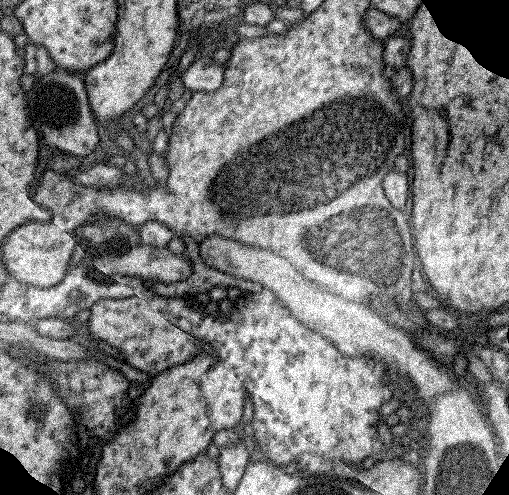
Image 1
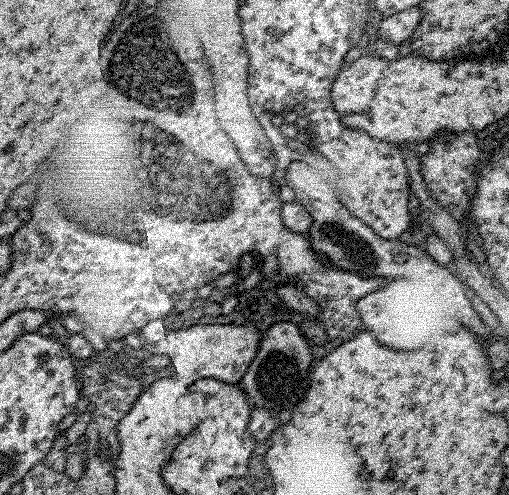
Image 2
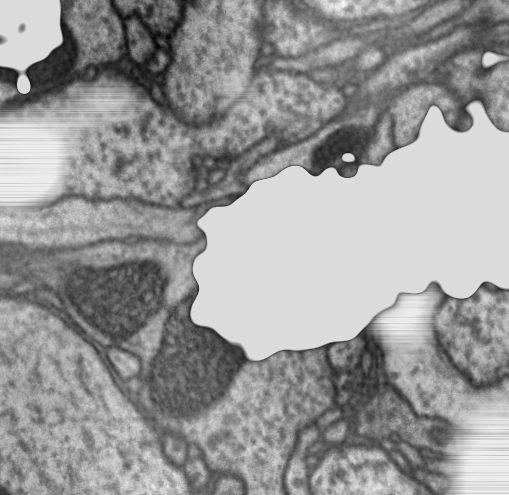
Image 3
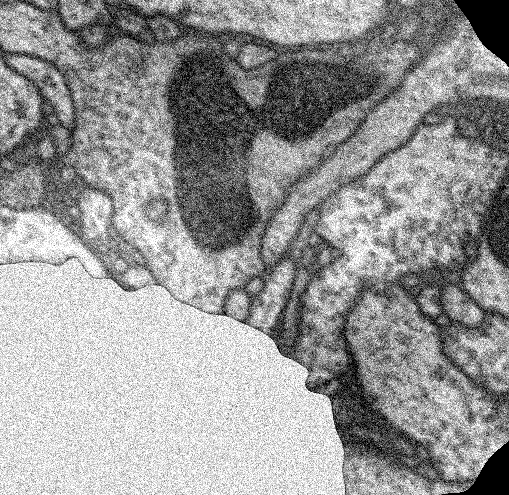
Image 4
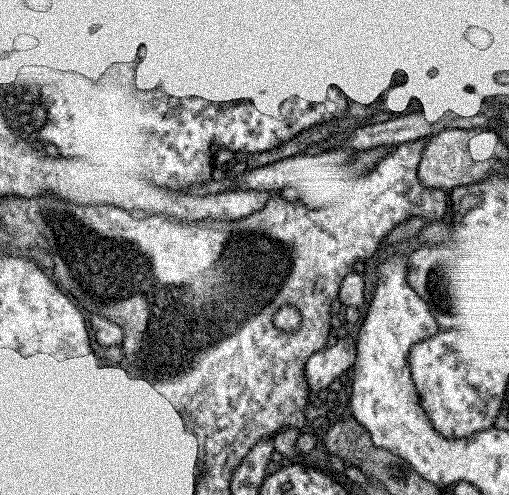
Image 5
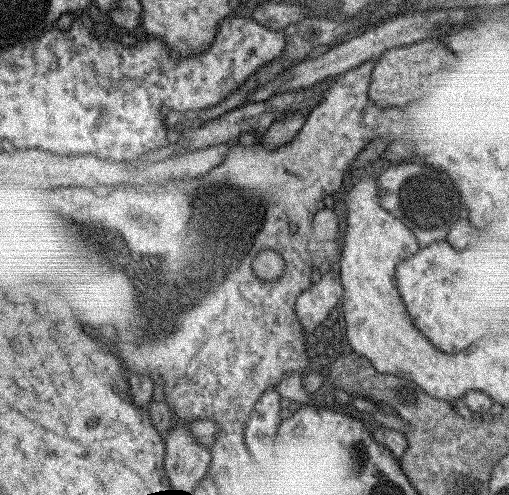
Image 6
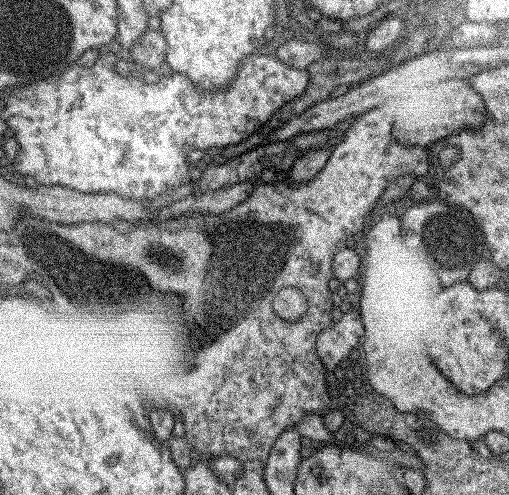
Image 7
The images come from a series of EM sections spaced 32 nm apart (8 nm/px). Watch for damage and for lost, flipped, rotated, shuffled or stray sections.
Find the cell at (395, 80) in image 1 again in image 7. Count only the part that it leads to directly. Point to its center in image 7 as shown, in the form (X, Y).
(162, 420)

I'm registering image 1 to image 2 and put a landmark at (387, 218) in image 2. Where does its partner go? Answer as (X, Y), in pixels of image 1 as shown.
(111, 316)

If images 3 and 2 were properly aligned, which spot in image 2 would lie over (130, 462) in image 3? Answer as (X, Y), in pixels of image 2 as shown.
(2, 157)

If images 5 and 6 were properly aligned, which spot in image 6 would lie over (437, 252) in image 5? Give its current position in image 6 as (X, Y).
(403, 171)

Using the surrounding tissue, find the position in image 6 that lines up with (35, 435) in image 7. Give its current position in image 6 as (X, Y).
(15, 399)

